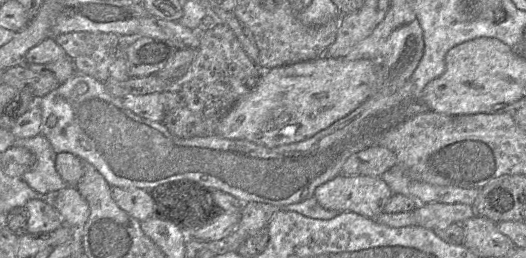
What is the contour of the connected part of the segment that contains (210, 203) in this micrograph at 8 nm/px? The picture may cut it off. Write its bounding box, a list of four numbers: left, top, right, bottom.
[146,179,219,229]

